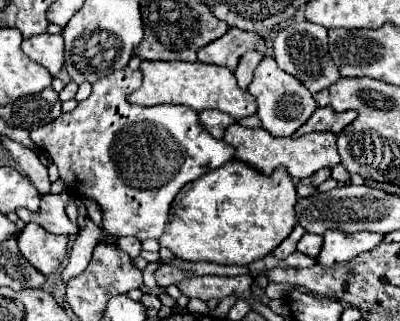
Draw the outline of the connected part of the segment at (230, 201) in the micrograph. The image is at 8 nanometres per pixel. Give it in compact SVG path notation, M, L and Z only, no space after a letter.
M231 160L225 166L211 170L209 174L181 188L181 192L175 196L171 204L167 230L159 238L159 244L171 250L175 258L181 258L187 262L215 262L215 264L247 266L253 260L265 258L289 236L289 232L297 224L295 202L297 202L295 184L287 176L287 172L283 172L283 168L277 168L273 176L259 176L259 172L251 172L247 164L235 164Z

